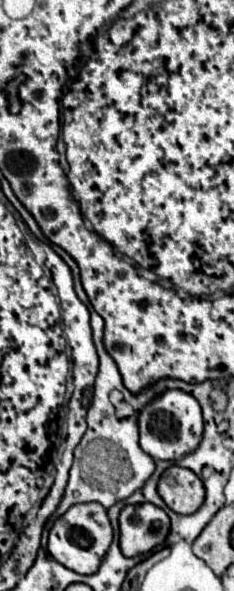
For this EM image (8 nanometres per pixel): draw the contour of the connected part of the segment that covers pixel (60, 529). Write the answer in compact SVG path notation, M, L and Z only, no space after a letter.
M97 502L75 504L71 506L51 528L49 532L49 554L63 564L65 568L77 574L95 574L99 570L99 562L105 558L113 540L113 528L107 518L107 510Z

